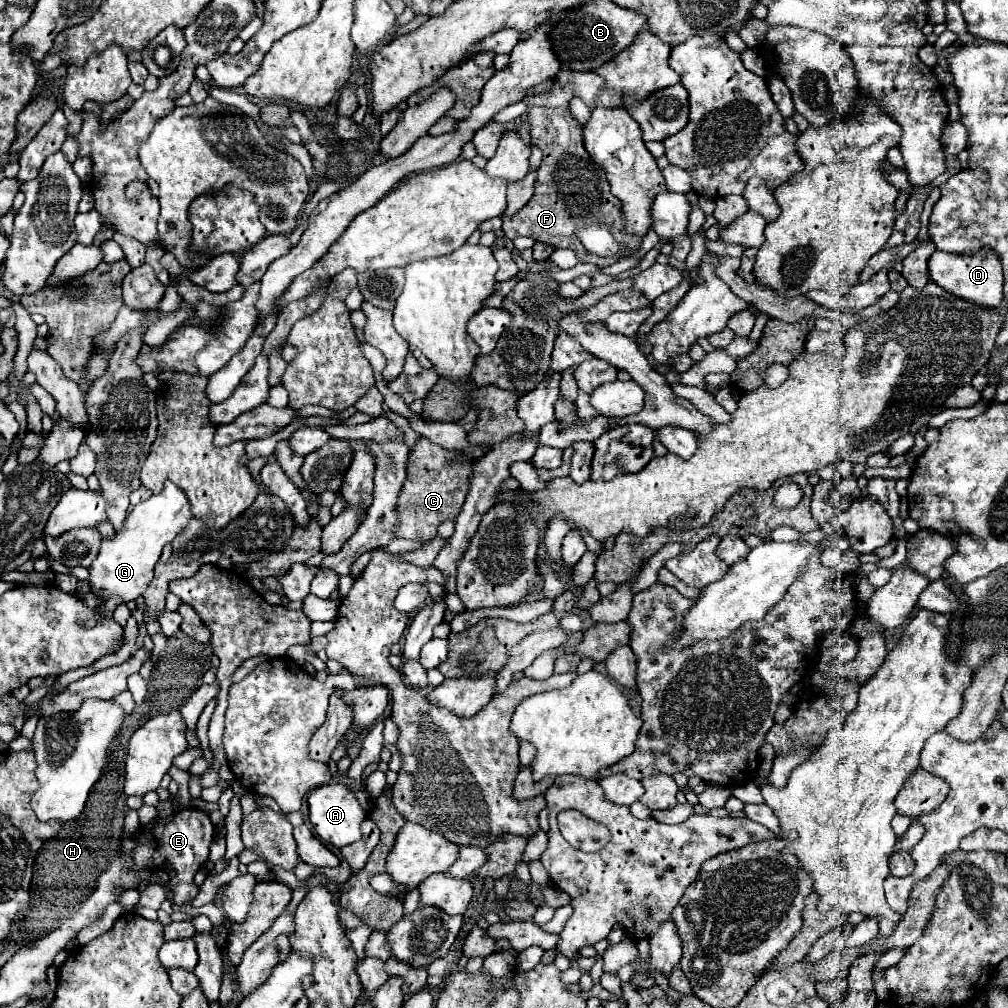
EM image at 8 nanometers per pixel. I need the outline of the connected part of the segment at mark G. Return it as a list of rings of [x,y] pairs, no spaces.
[[[166,482],[160,494],[154,494],[152,498],[132,508],[132,512],[124,520],[124,528],[116,532],[112,540],[102,540],[100,554],[88,568],[88,584],[98,600],[98,606],[94,608],[96,620],[110,618],[118,604],[126,604],[142,596],[142,592],[154,578],[154,564],[158,562],[164,544],[172,542],[190,518],[192,512],[188,498],[172,482]]]

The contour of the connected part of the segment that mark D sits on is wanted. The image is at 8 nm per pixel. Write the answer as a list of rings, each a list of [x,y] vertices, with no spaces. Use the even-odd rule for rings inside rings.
[[[936,250],[928,260],[928,270],[934,284],[938,284],[954,296],[960,296],[962,300],[980,304],[982,308],[998,308],[1002,304],[1002,264],[1000,258],[996,258],[996,254],[990,250],[980,250],[976,254],[966,256]]]

